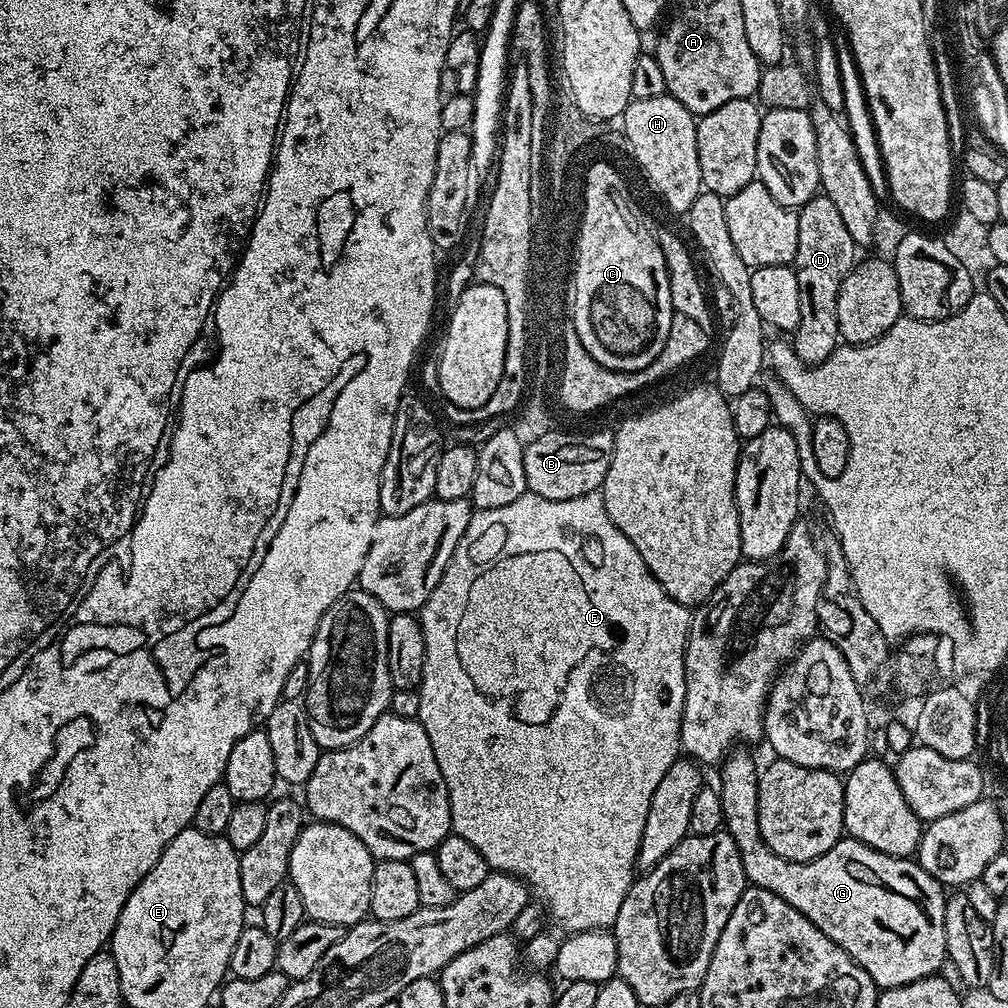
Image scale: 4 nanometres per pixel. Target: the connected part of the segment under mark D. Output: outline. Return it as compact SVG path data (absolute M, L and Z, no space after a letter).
M817 194L805 202L798 212L798 250L794 271L798 278L798 310L800 321L790 343L804 364L821 364L838 347L838 294L845 278L857 263L858 245L850 238L834 202Z

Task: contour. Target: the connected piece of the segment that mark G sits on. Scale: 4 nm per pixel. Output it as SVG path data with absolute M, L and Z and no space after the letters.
M740 746L728 753L719 765L720 784L718 791L722 798L722 814L724 828L734 838L738 846L738 854L742 858L744 879L753 888L770 890L770 894L778 894L794 910L798 910L826 938L835 942L851 960L856 961L870 974L877 989L893 988L910 982L918 982L927 976L935 976L946 964L948 947L946 946L946 926L944 925L945 889L926 870L922 870L919 862L912 858L891 856L882 853L851 838L842 838L831 848L813 860L794 862L774 854L760 833L758 826L758 782L760 772L747 752L747 747Z

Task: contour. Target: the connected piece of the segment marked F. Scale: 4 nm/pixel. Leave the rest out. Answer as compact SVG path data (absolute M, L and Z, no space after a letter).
M526 491L510 506L498 506L497 508L481 508L473 511L470 518L470 526L466 526L466 534L458 542L438 586L430 594L430 598L424 603L424 607L418 613L418 619L424 637L426 638L426 662L424 673L420 679L419 693L421 698L420 725L426 730L426 738L430 738L430 746L434 746L434 758L438 758L438 770L442 770L442 778L446 782L446 790L450 798L450 814L452 815L452 832L457 836L466 838L482 858L486 858L489 869L498 872L508 872L512 876L518 876L528 885L531 895L539 903L544 905L544 911L552 916L559 927L569 933L585 932L595 928L611 929L618 918L618 910L622 910L622 902L630 890L634 873L637 871L636 859L642 842L642 830L646 827L646 814L650 814L650 798L654 798L654 789L658 782L670 770L670 766L681 755L680 747L680 723L682 722L682 710L686 698L686 670L684 669L684 651L688 641L688 631L692 625L692 612L689 605L679 604L672 600L670 594L654 578L654 574L642 562L642 554L634 550L634 542L614 526L610 514L606 514L606 502L600 492L591 492L582 498L570 498L569 500L551 500L542 498L538 494Z

